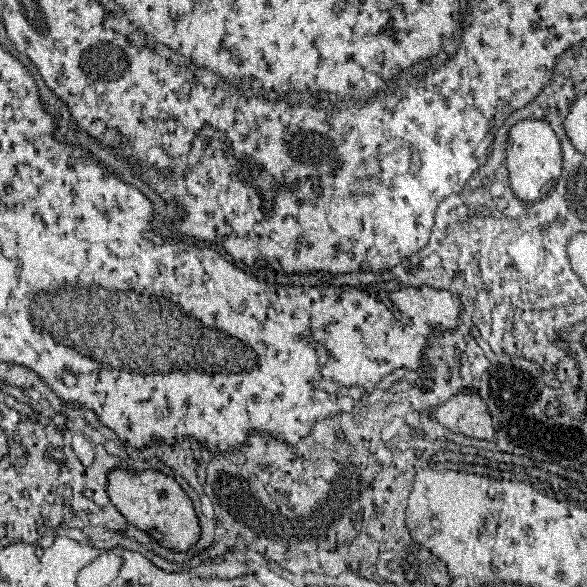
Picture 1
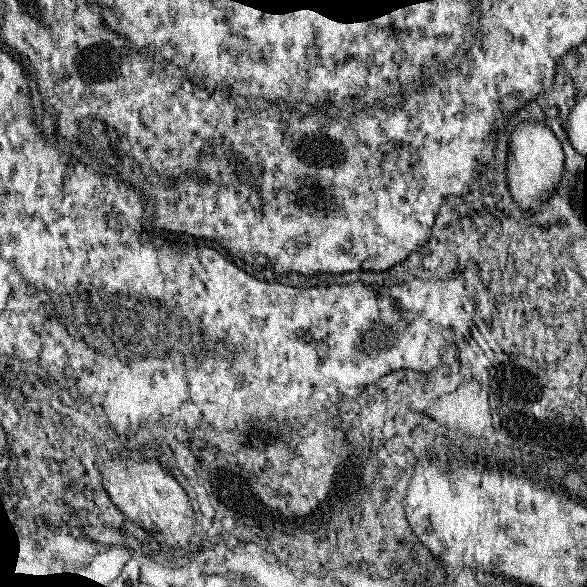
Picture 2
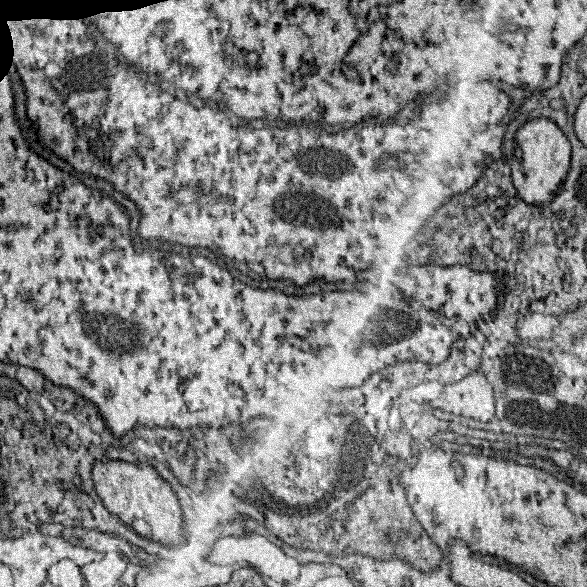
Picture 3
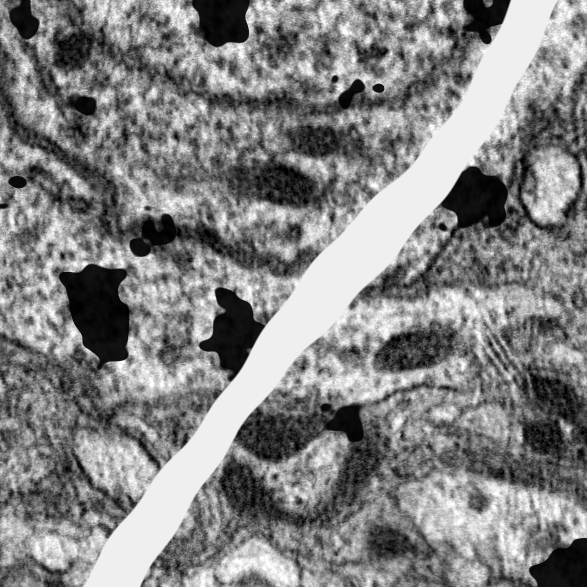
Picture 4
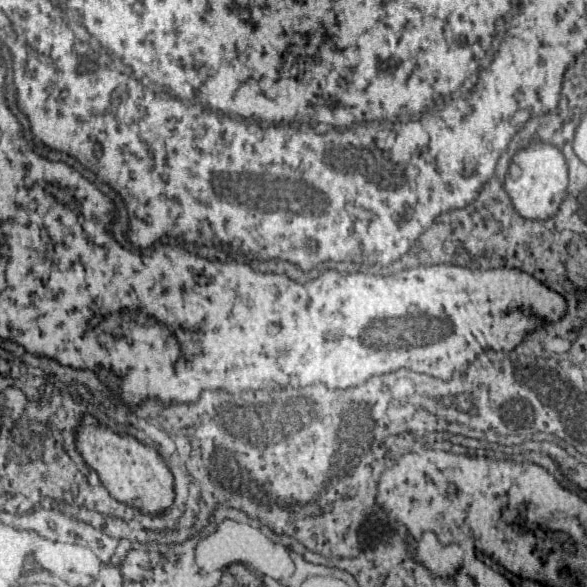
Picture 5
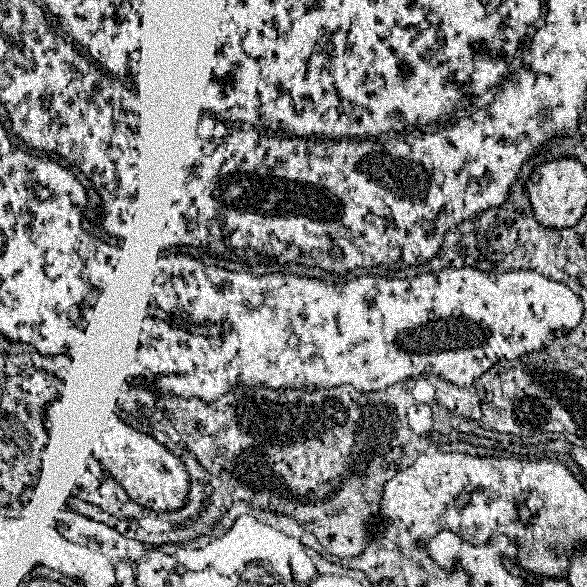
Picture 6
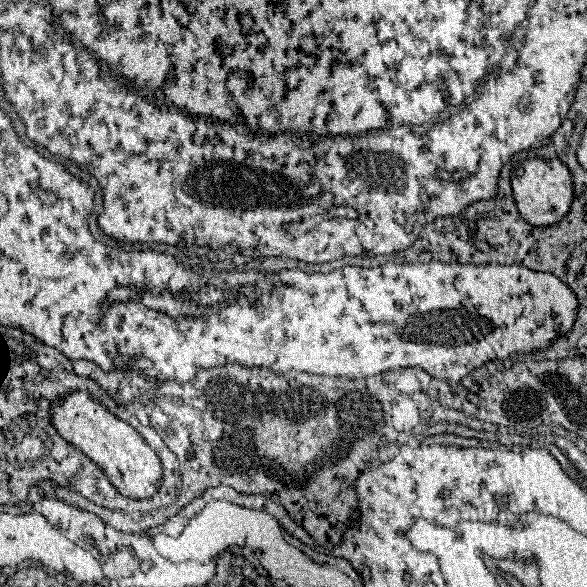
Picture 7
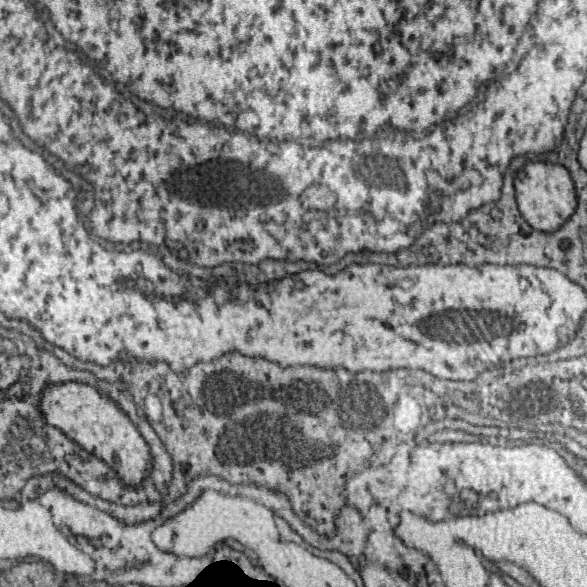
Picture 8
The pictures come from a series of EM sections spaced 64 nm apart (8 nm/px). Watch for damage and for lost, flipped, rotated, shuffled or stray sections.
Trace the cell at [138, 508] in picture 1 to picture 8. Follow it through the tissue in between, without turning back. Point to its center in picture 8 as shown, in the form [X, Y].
[88, 417]

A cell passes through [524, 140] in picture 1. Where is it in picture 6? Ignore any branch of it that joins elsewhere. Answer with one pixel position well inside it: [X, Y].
[560, 200]

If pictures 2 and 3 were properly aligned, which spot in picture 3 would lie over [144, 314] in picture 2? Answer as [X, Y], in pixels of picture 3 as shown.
[139, 323]

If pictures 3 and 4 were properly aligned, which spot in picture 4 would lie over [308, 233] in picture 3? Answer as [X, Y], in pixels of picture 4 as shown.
[294, 211]

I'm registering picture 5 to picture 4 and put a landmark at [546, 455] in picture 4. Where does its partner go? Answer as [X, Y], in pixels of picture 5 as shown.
[519, 437]

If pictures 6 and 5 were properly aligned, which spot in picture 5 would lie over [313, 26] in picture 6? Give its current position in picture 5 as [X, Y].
[289, 19]

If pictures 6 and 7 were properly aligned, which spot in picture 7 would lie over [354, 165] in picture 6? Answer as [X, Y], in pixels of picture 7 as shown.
[331, 158]

